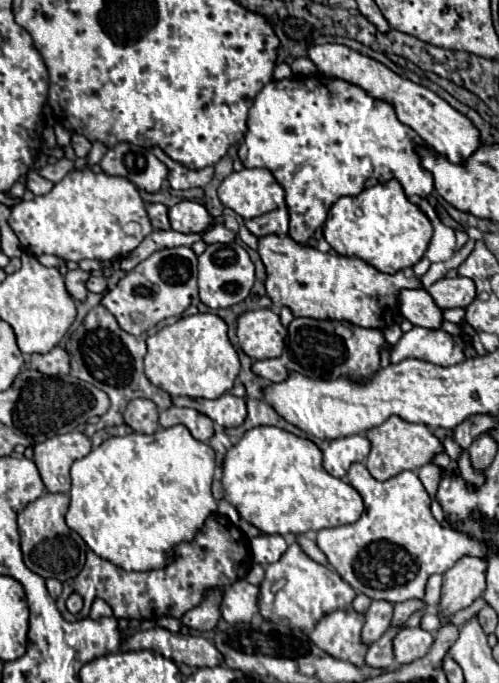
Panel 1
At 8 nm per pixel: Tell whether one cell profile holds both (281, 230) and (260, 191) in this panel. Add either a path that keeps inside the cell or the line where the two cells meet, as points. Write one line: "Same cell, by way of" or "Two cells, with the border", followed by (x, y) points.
Two cells, with the border (246, 221), (252, 220), (253, 218), (261, 217), (263, 216), (263, 214), (268, 214), (273, 210), (278, 210), (279, 208), (286, 206)

